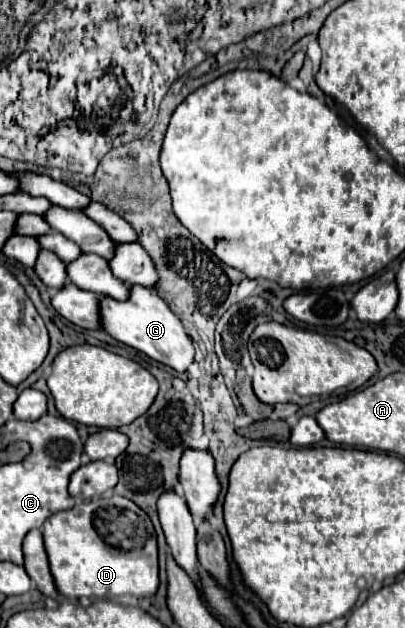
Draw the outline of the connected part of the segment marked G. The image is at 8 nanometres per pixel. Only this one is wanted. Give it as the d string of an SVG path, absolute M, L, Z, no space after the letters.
M133 286L131 298L127 302L101 298L101 306L103 306L103 330L111 334L115 340L145 352L149 358L165 366L171 366L177 372L187 372L189 364L195 362L195 346L191 338L185 334L179 318L157 296L157 292L141 286Z

